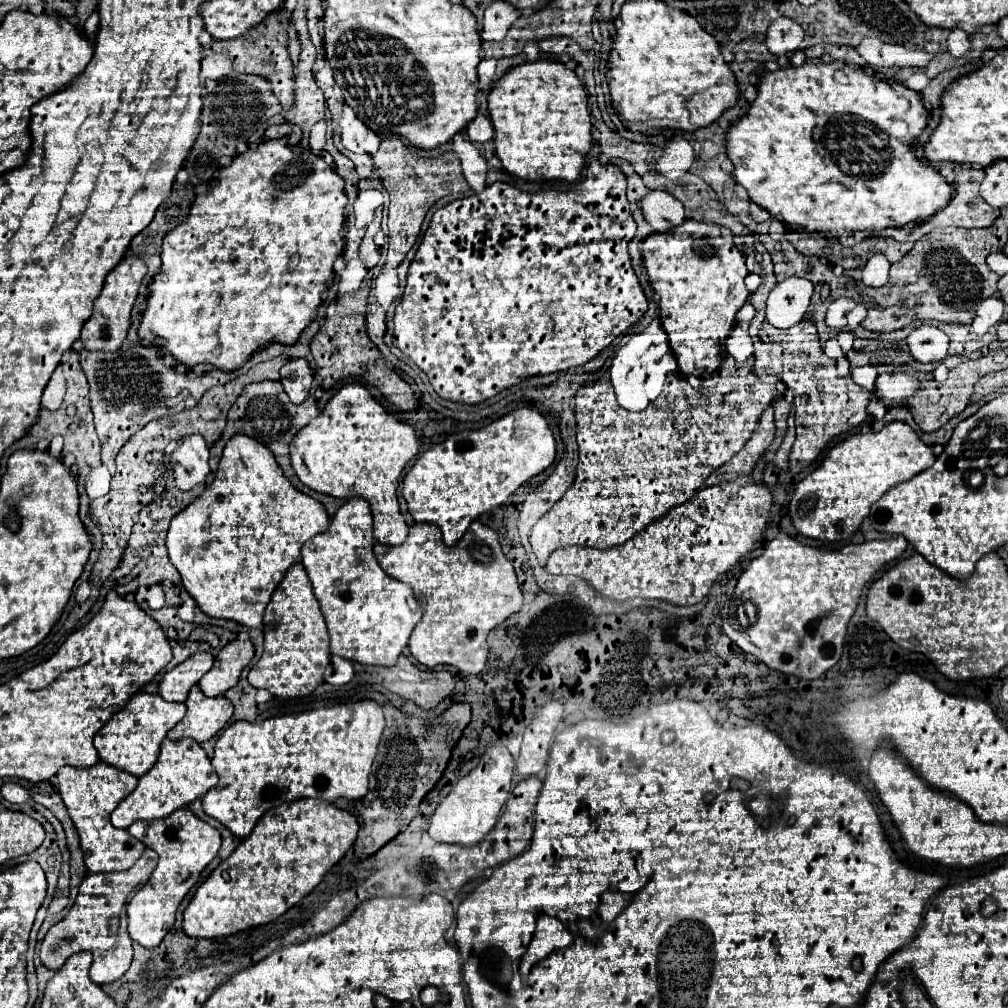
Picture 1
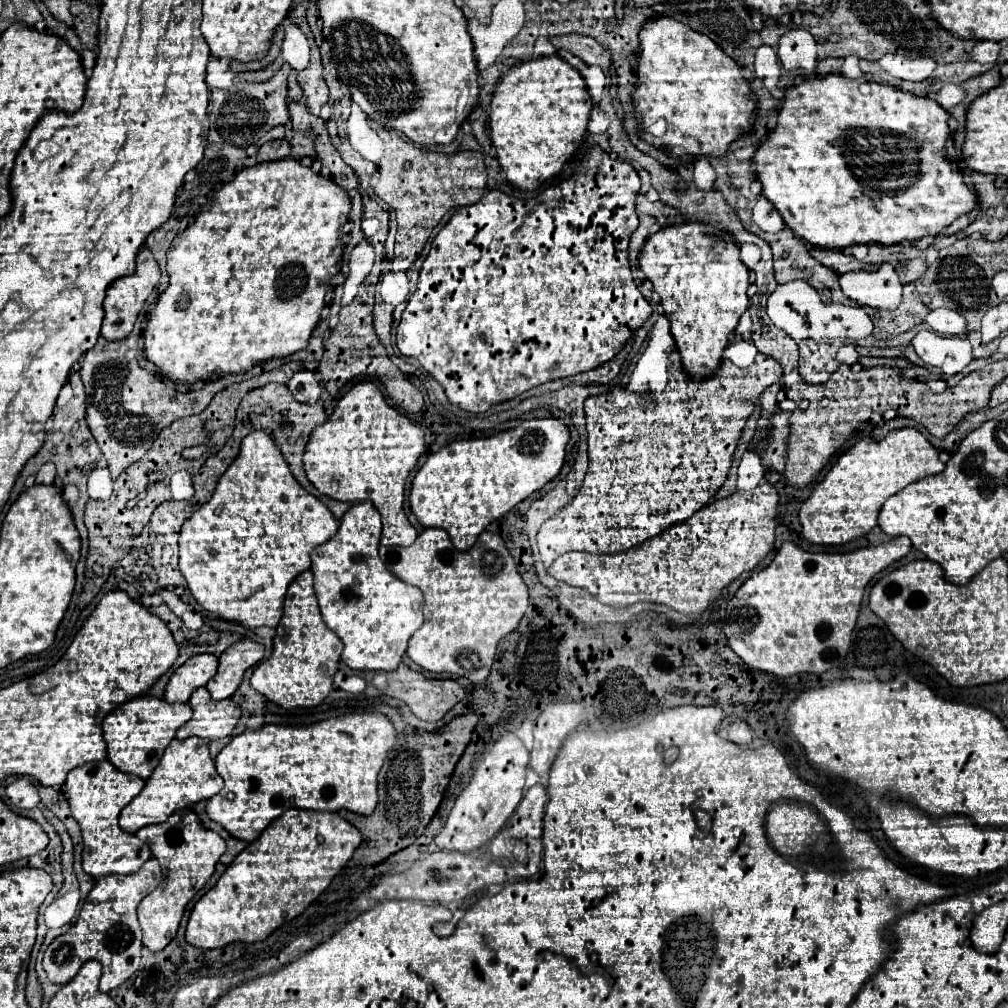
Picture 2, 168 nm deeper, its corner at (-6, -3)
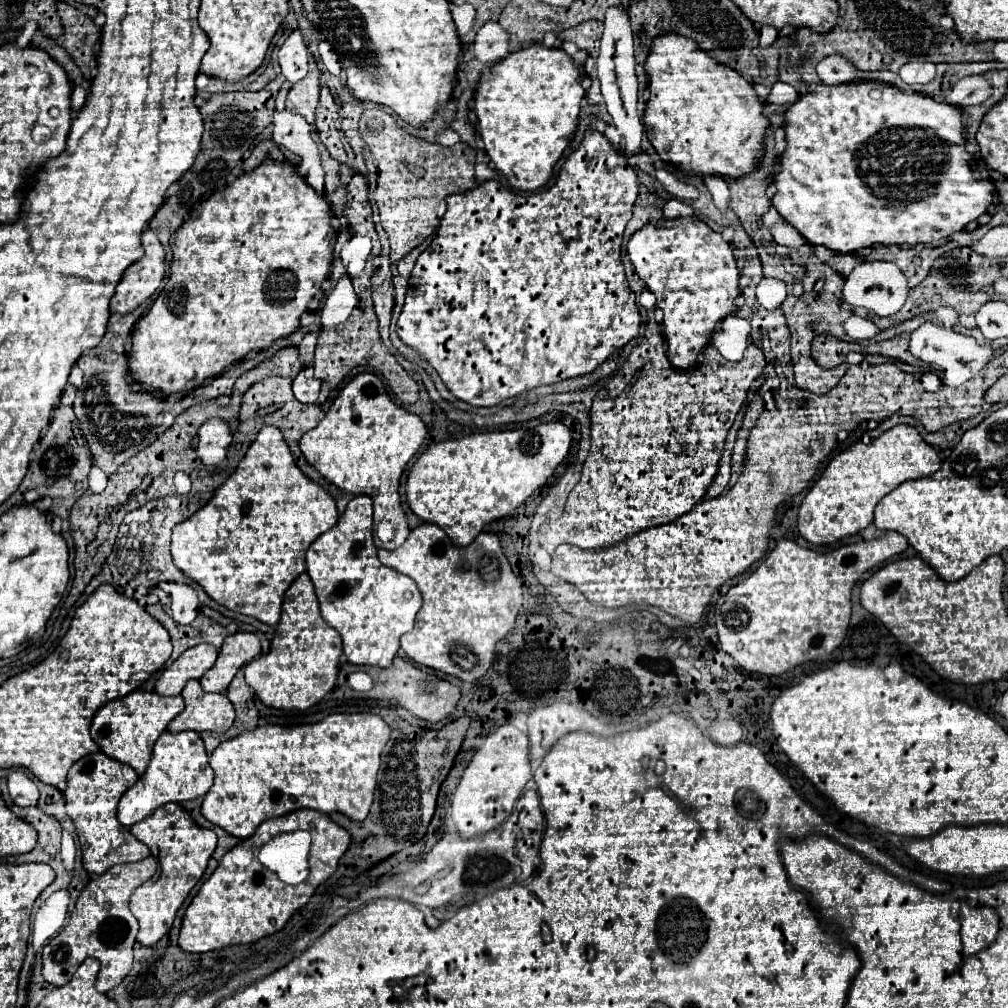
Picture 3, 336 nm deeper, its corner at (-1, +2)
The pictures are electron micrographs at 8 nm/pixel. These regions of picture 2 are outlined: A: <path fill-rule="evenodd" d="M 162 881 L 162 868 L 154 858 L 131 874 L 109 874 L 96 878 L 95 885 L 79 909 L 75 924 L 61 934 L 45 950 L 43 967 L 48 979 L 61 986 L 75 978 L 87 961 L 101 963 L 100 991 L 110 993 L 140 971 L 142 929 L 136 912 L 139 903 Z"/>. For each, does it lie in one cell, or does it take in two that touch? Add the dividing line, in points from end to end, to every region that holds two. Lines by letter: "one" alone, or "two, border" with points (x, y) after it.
A: one

